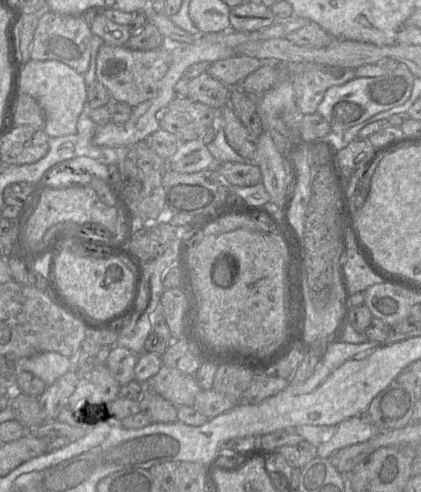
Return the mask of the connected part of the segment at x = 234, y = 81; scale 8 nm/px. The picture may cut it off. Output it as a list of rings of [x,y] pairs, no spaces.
[[[235,55],[211,63],[206,73],[228,87],[238,87],[249,74],[261,66],[262,61],[258,58],[246,55]]]

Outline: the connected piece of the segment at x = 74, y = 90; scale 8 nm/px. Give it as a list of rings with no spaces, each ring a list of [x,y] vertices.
[[[32,60],[24,64],[20,75],[20,91],[34,98],[45,115],[44,131],[49,137],[76,133],[80,114],[85,109],[87,90],[83,74],[55,60]]]

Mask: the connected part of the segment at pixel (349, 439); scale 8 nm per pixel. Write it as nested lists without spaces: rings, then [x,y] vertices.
[[[360,416],[351,417],[340,422],[333,436],[317,446],[317,456],[330,458],[337,450],[365,442],[379,433],[376,426],[363,421]]]

